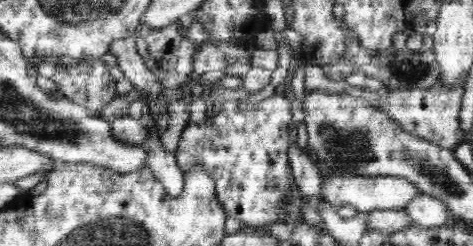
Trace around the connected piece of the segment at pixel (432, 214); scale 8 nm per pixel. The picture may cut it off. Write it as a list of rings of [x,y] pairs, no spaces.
[[[421,193],[407,204],[404,211],[410,224],[433,228],[446,224],[450,210],[442,200]]]

